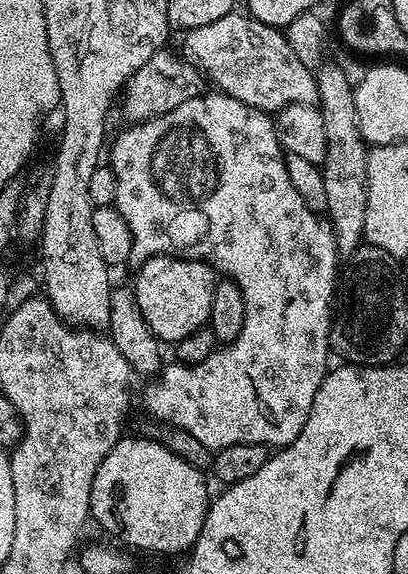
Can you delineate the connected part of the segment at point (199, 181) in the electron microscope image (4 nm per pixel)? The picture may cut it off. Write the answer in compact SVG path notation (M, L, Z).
M218 90L209 92L181 102L181 106L177 106L177 110L169 110L165 114L153 116L149 120L132 123L116 138L115 145L111 148L109 167L112 174L115 175L115 203L113 206L119 211L121 218L125 218L125 222L129 226L129 234L131 235L130 263L142 266L146 260L152 260L154 256L168 254L189 260L201 260L203 263L211 265L216 273L222 274L226 279L235 280L245 298L245 326L241 326L241 334L237 334L235 341L220 347L213 354L209 354L209 358L205 358L205 362L200 364L190 365L178 362L171 362L169 366L167 364L158 377L159 384L144 386L143 408L151 415L152 421L163 421L172 428L185 430L189 434L193 434L193 438L205 442L205 446L209 446L213 450L241 442L265 444L278 450L293 443L297 434L301 434L301 430L309 418L313 398L317 394L324 376L329 371L329 363L327 364L329 333L333 319L333 297L337 292L337 284L335 288L337 251L334 230L326 219L320 218L313 210L309 210L309 206L301 198L301 194L297 194L297 190L293 190L293 182L289 182L289 174L287 173L285 153L279 147L279 133L275 130L274 119L262 108L254 108L237 98L226 96Z

